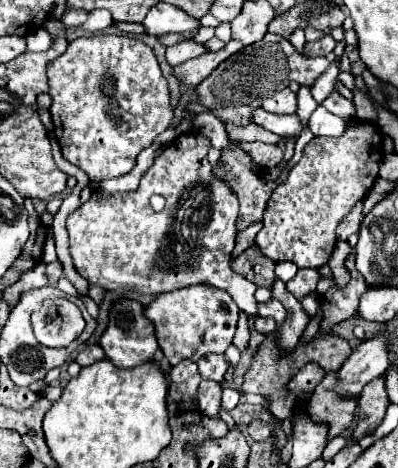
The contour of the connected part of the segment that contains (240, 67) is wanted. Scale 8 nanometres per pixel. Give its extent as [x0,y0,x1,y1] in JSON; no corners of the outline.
[198,33,328,125]

